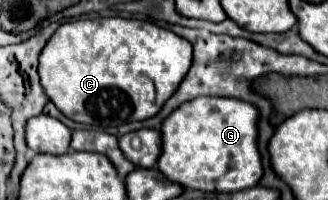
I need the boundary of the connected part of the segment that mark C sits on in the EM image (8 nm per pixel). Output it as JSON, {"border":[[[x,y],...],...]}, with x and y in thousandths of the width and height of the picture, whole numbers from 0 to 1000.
{"border":[[[314,85],[192,115],[119,285],[125,425],[186,565],[235,615],[357,635],[491,555],[588,305],[588,225],[454,105]]]}

